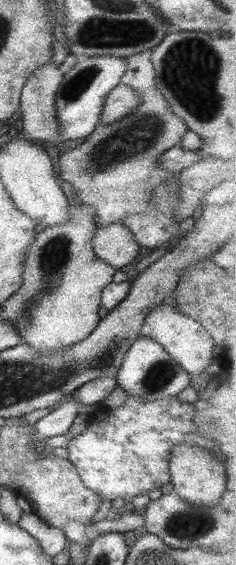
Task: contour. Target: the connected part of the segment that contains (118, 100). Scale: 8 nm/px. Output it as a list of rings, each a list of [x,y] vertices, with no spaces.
[[[120,84],[106,97],[100,122],[104,125],[118,122],[118,120],[130,115],[130,112],[137,110],[140,101],[142,101],[142,96],[136,90],[132,90],[126,84]]]

